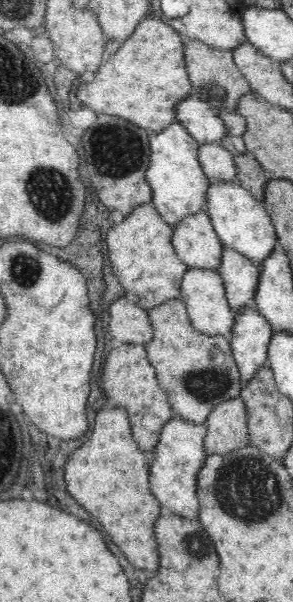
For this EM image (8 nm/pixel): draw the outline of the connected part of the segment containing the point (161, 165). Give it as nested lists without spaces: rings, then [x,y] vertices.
[[[173,122],[160,132],[149,132],[149,147],[151,150],[149,167],[145,171],[145,180],[149,182],[152,191],[151,203],[161,214],[161,217],[175,226],[185,215],[205,211],[204,200],[207,199],[207,187],[210,179],[203,172],[199,163],[199,145],[180,125]]]

